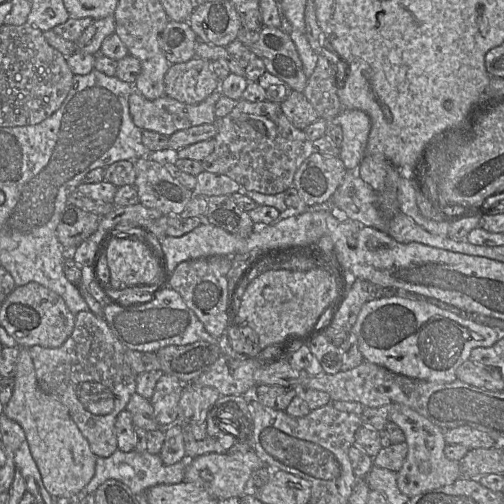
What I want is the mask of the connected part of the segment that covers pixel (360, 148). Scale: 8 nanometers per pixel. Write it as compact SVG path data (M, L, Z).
M343 109L338 115L343 131L340 147L341 158L347 170L359 168L368 142L371 130L369 115L358 109Z

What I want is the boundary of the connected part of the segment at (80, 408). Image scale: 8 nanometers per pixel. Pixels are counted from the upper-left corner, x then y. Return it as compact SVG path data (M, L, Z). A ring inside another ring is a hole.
M81 311L75 316L74 330L60 347L28 348L39 387L67 408L91 451L99 458L108 458L118 450L116 418L126 410L136 392L137 375L126 362L125 351L104 318L91 311Z

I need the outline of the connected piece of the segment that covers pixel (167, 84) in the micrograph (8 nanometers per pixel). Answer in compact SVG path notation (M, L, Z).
M194 57L170 66L164 77L164 93L181 103L196 105L219 90L220 83L210 61Z

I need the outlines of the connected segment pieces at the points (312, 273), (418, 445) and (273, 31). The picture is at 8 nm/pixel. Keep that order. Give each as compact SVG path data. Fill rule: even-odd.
M263 268L261 275L254 278L244 291L237 309L237 322L252 328L258 335L260 349L268 346L280 347L290 339L312 332L328 305L335 299L337 286L334 277L323 269L310 268L307 271Z
M403 404L390 405L389 420L403 431L408 446L406 459L397 472L397 485L404 495L411 498L450 485L461 477L460 462L449 460L445 456L447 444L441 428Z
M263 27L258 40L248 47L260 58L266 71L284 81L297 92L304 92L308 77L290 35L281 28Z

